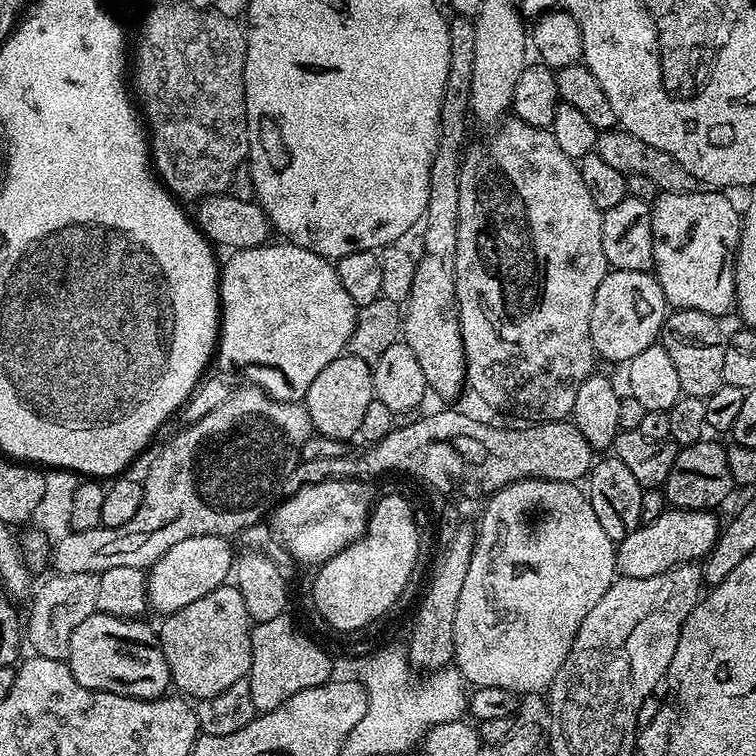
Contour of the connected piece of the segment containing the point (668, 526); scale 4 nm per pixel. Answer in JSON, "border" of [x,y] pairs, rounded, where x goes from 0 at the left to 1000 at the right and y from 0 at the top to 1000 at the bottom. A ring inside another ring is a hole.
{"border":[[[885,671],[870,685],[848,692],[815,720],[816,758],[824,765],[865,765],[865,759],[876,759],[899,746],[930,742],[952,708],[955,693],[947,689],[947,681],[946,676],[930,672]]]}

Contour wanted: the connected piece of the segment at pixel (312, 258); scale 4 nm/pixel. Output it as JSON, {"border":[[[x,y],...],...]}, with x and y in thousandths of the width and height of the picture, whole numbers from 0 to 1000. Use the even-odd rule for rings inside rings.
{"border":[[[356,320],[340,328],[313,328],[303,337],[307,340],[298,349],[295,345],[294,353],[288,360],[291,373],[291,410],[294,414],[288,440],[288,476],[291,471],[294,480],[313,481],[315,485],[323,487],[324,495],[328,496],[327,507],[347,515],[352,522],[361,524],[365,529],[397,532],[401,530],[402,522],[410,516],[410,505],[415,505],[415,500],[421,500],[421,495],[426,495],[426,489],[431,489],[431,484],[437,484],[437,479],[442,479],[442,474],[456,470],[460,459],[460,448],[468,437],[474,405],[463,394],[463,389],[458,389],[452,373],[447,373],[444,351],[440,345],[431,343],[429,339],[415,336],[393,323],[380,320],[369,321]]]}

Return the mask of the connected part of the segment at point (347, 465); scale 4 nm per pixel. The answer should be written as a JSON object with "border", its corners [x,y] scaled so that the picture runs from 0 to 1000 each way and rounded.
{"border":[[[571,545],[557,549],[553,558],[542,563],[520,566],[511,579],[496,583],[478,603],[456,601],[447,606],[398,607],[370,635],[368,651],[380,659],[394,653],[405,643],[421,643],[433,635],[463,635],[467,632],[492,632],[507,624],[541,624],[566,640],[573,640],[582,651],[604,651],[608,656],[636,656],[644,659],[660,646],[677,640],[681,635],[742,635],[750,640],[767,638],[776,631],[786,612],[786,594],[770,577],[755,554],[721,556],[700,560],[700,566],[655,566],[651,561],[639,561],[614,545]]]}

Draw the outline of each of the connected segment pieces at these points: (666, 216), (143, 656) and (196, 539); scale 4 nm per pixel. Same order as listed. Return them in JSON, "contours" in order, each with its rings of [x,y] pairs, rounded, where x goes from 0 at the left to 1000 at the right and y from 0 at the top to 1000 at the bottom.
{"contours":[[[[917,251],[914,254],[873,254],[862,271],[862,319],[865,341],[862,354],[868,372],[876,378],[876,389],[890,409],[929,410],[948,421],[958,421],[970,411],[976,396],[974,352],[966,347],[979,325],[980,282],[970,274],[952,251]]],[[[126,810],[93,839],[90,885],[108,907],[131,915],[181,921],[184,926],[209,926],[224,914],[228,893],[212,858],[208,832],[189,819],[168,820],[139,810]]],[[[253,709],[230,717],[230,722],[225,722],[193,757],[200,808],[234,810],[251,802],[251,796],[262,796],[262,791],[278,786],[278,780],[288,780],[303,771],[310,757],[310,731],[302,720],[306,718],[295,709]]]]}

